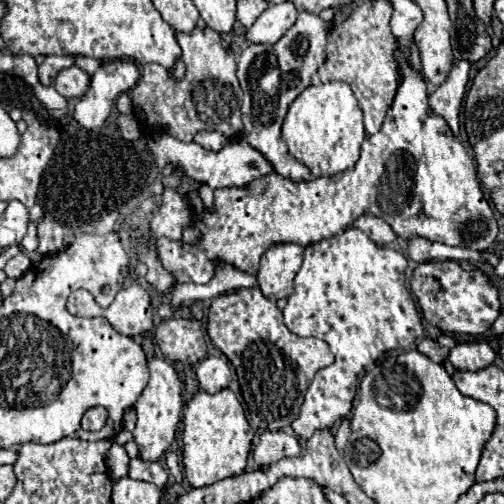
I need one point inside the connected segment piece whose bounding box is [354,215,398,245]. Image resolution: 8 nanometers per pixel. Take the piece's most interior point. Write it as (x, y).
(380, 232)

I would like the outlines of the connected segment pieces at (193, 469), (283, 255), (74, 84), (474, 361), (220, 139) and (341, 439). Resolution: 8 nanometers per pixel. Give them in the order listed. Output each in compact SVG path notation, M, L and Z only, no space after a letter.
M230 389L208 395L198 391L184 409L184 473L192 487L206 487L220 479L240 475L246 469L252 427L246 421L244 409Z
M278 243L272 245L260 260L258 287L270 299L286 299L292 295L292 283L296 271L300 269L304 249L294 243Z
M72 65L72 67L62 69L56 75L54 89L66 99L72 99L72 97L80 99L80 95L84 95L84 91L88 89L88 83L90 83L90 75L78 65Z
M462 343L450 351L448 359L460 371L478 371L492 365L496 353L488 343Z
M198 131L194 135L194 141L198 145L202 145L204 149L210 149L210 151L220 151L228 143L228 139L216 131Z
M344 419L344 421L338 425L336 435L334 435L334 441L336 441L336 447L338 447L338 449L344 449L346 441L348 441L348 435L350 435L350 421Z

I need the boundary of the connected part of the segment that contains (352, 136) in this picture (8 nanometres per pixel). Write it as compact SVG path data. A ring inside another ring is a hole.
M340 81L306 87L286 113L282 139L288 153L306 165L314 177L330 177L350 169L358 161L360 145L366 139L362 111L352 95L352 89Z

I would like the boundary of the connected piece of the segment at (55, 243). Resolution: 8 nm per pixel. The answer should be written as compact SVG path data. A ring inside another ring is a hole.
M44 217L44 221L38 225L38 253L40 255L54 255L56 251L62 251L64 249L64 233L66 229L54 221L52 217Z

